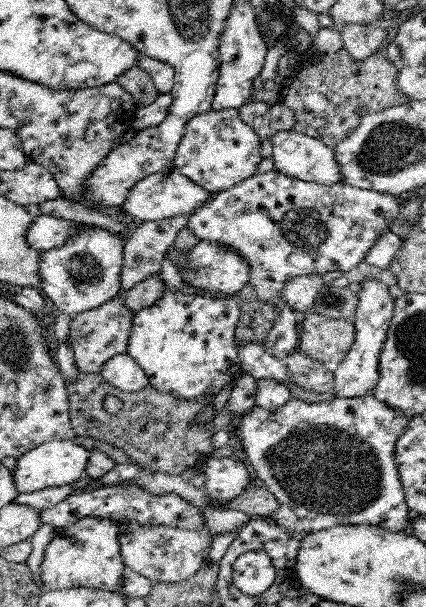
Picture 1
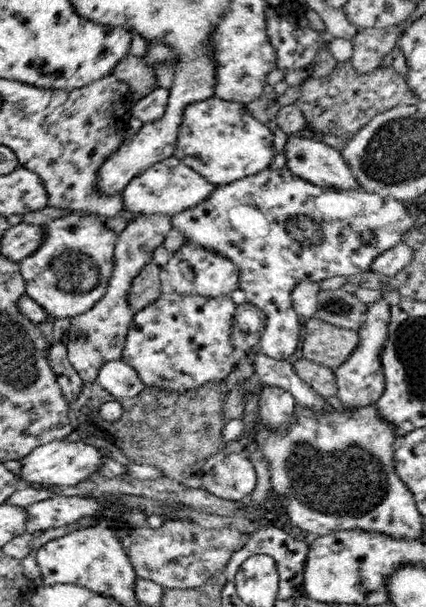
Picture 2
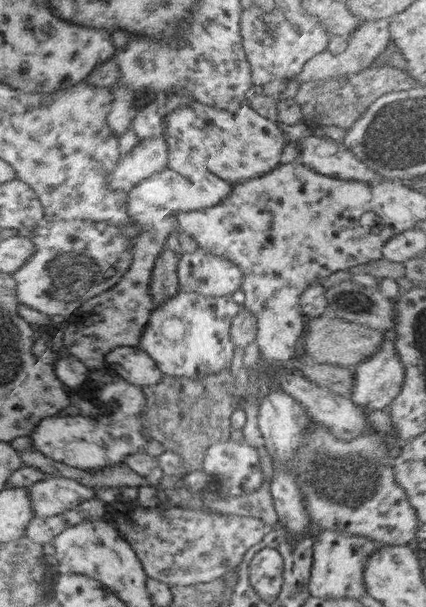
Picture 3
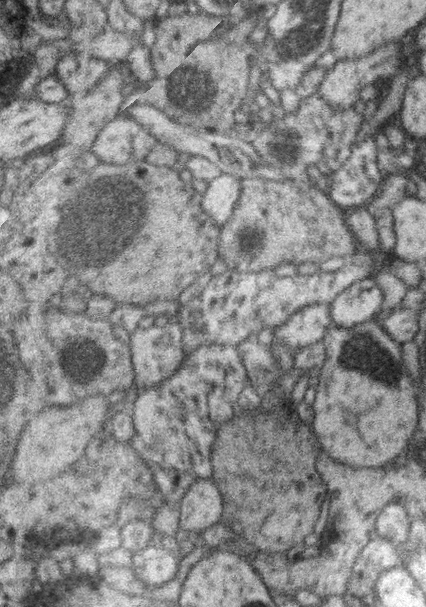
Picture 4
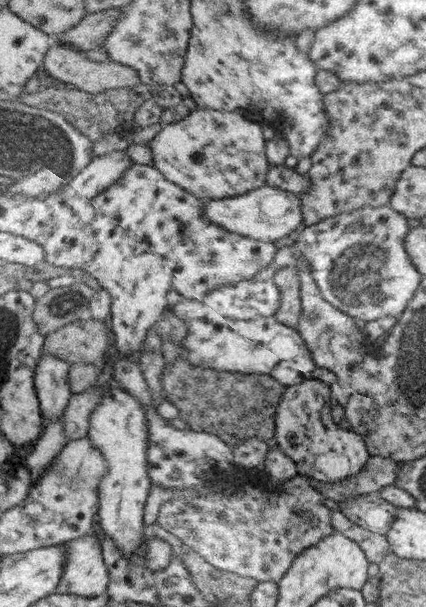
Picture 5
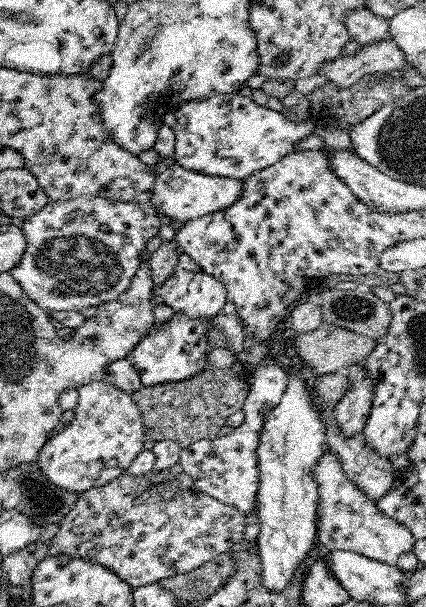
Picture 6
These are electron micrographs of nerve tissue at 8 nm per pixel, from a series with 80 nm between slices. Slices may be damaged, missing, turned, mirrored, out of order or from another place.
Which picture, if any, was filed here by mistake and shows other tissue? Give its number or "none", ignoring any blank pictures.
4

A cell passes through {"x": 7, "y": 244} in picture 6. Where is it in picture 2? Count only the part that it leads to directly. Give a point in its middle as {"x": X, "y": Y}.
{"x": 18, "y": 241}

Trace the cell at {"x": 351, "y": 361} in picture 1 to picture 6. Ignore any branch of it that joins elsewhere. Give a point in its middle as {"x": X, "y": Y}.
{"x": 352, "y": 407}

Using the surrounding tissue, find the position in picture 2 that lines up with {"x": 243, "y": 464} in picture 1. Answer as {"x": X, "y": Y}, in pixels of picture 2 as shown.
{"x": 246, "y": 468}

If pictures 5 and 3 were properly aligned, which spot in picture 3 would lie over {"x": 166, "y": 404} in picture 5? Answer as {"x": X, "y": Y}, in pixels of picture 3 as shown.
{"x": 242, "y": 407}

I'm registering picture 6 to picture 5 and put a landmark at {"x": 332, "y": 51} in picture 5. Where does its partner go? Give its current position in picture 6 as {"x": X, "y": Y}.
{"x": 102, "y": 42}

